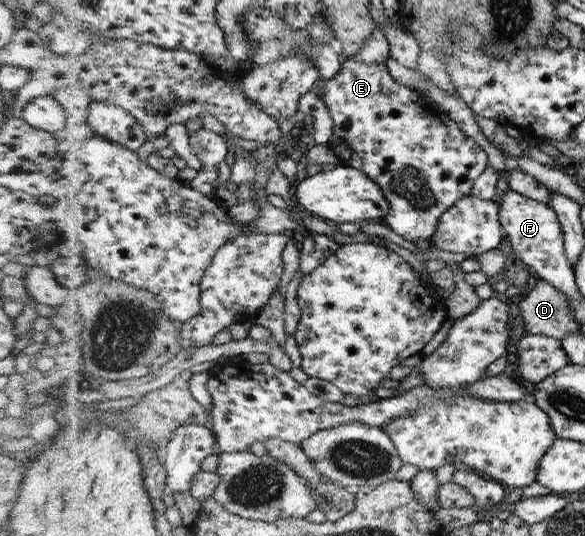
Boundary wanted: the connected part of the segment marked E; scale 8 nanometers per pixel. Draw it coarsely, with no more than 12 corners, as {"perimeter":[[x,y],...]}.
{"perimeter":[[386,63],[323,81],[328,145],[409,242],[470,196],[486,150]]}

